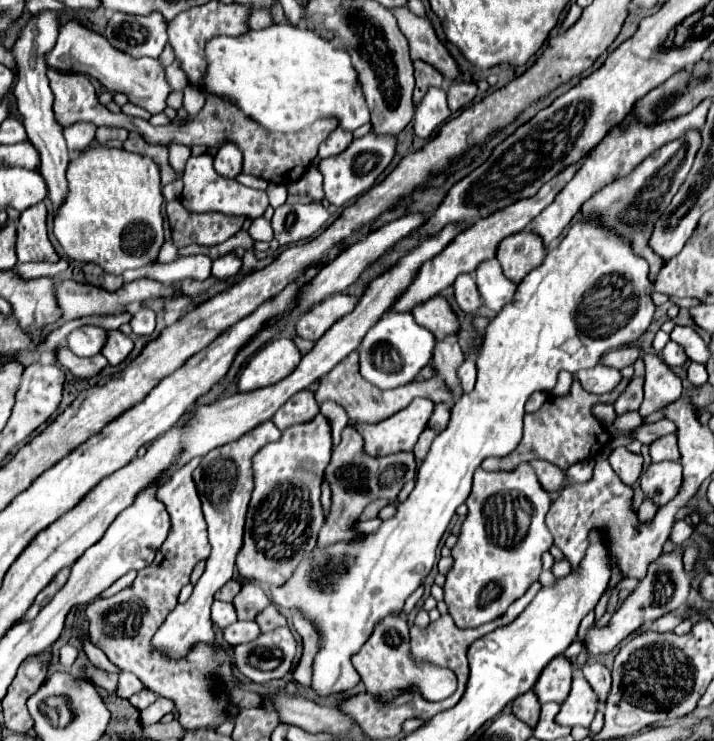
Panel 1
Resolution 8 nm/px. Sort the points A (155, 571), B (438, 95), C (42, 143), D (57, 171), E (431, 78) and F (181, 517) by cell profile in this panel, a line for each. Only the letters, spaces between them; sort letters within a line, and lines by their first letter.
A F
B
C D
E

